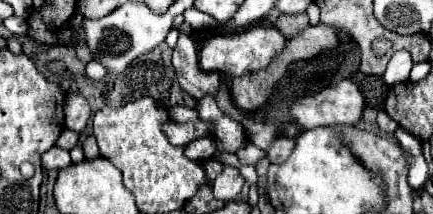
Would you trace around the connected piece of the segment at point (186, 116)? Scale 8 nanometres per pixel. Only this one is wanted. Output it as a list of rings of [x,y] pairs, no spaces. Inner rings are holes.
[[[167,106],[167,108],[169,108],[169,114],[173,116],[173,120],[177,120],[177,122],[191,122],[191,120],[199,118],[197,110],[187,108],[187,106]]]

